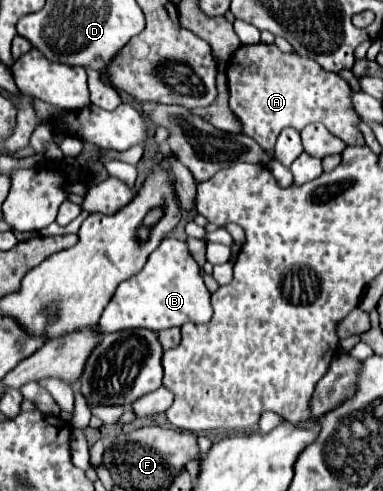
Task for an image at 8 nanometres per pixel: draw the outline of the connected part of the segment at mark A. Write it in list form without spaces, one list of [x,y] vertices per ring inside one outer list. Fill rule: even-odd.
[[[274,43],[240,45],[226,63],[230,111],[242,123],[242,133],[252,137],[272,155],[278,133],[286,127],[302,131],[310,123],[324,123],[326,129],[346,145],[366,145],[358,129],[360,115],[348,97],[348,83],[336,73],[324,71],[316,61],[298,53],[282,53]]]

